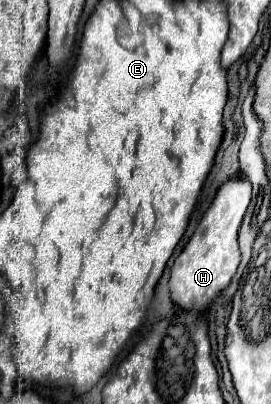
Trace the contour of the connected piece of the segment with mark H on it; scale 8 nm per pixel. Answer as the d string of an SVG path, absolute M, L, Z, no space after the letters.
M241 175L227 179L219 187L211 207L207 209L195 233L191 235L189 243L185 245L185 249L171 267L169 287L171 287L171 297L179 309L201 313L229 285L241 261L241 253L237 247L237 231L249 201L251 201L251 185Z

